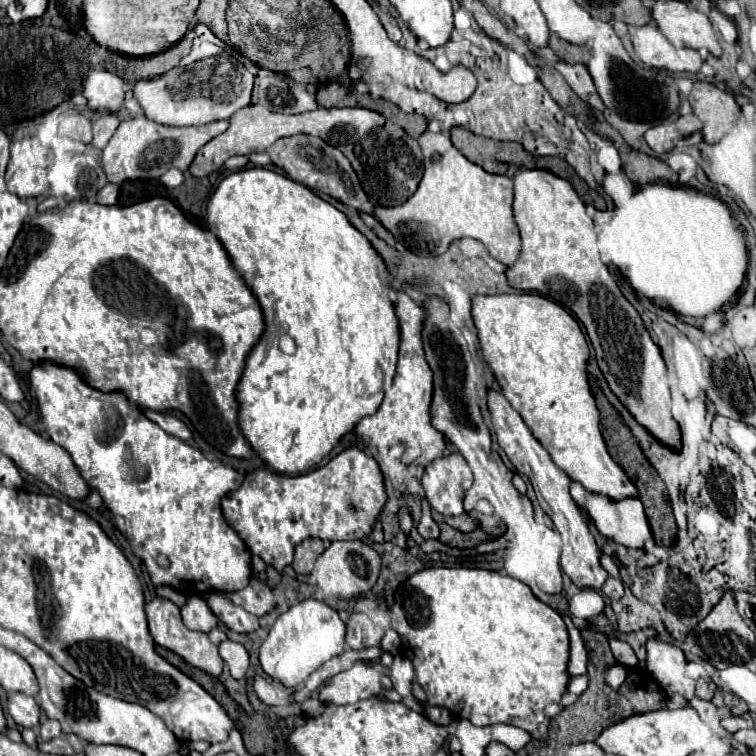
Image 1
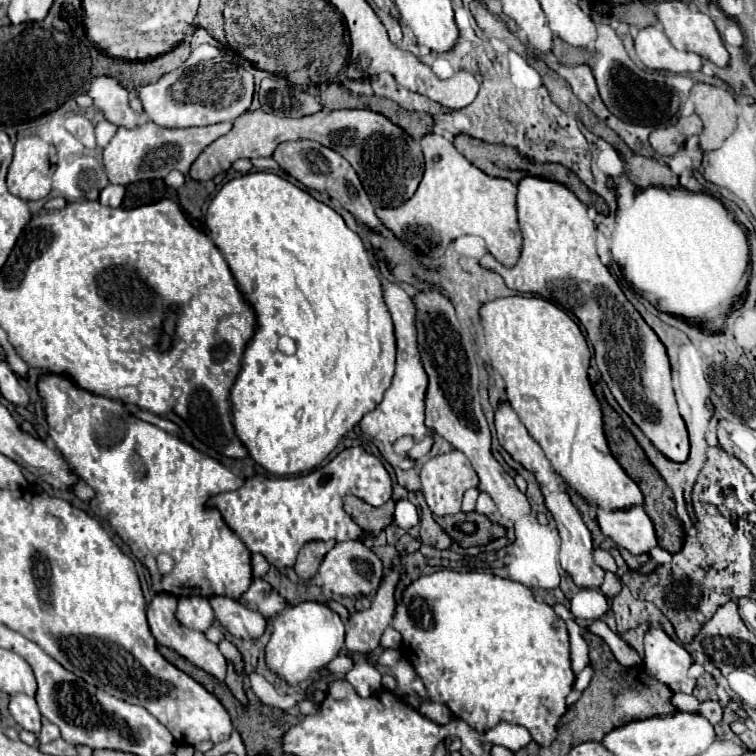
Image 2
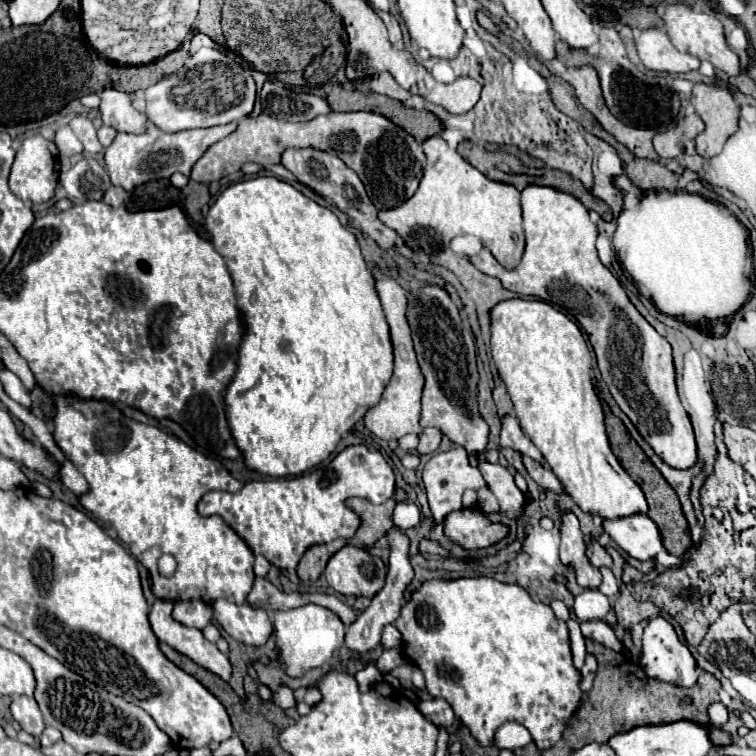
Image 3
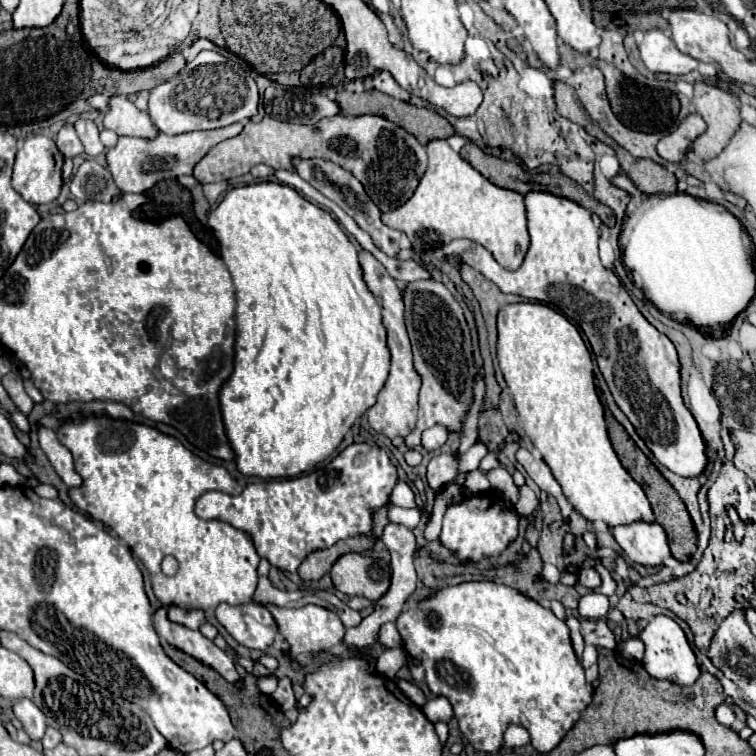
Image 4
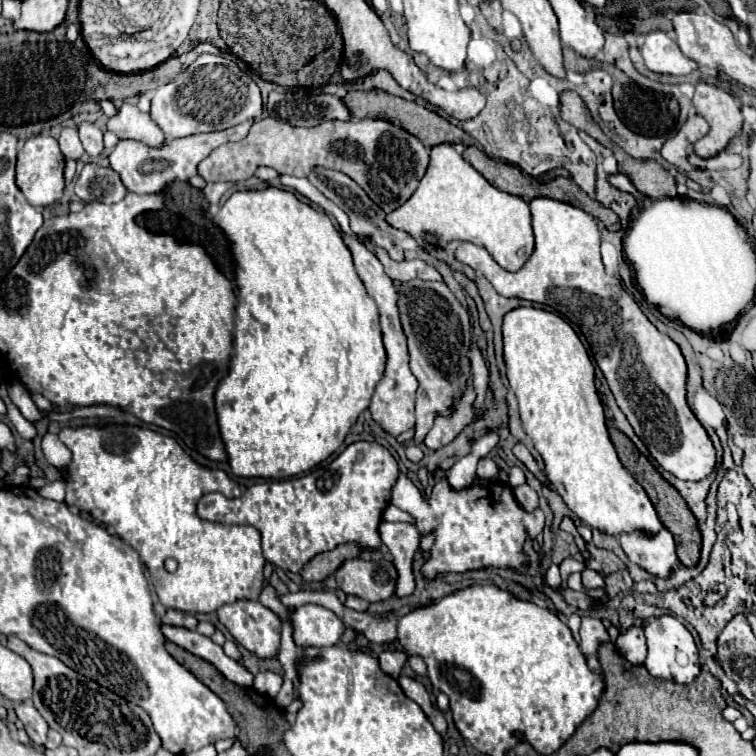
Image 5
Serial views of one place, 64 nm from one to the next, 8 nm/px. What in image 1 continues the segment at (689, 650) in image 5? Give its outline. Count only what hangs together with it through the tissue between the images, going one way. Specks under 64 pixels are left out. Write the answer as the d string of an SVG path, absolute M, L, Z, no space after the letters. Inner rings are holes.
M650 638L646 642L646 668L656 678L662 688L680 692L686 696L688 686L694 688L694 680L686 678L686 656L684 652L660 638Z

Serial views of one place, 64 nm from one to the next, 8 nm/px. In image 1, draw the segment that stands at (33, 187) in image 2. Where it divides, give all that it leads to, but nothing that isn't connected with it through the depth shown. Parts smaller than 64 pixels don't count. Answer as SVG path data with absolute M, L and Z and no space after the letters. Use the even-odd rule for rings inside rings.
M34 136L12 142L10 150L12 156L6 170L8 192L20 198L42 196L48 188L48 150Z

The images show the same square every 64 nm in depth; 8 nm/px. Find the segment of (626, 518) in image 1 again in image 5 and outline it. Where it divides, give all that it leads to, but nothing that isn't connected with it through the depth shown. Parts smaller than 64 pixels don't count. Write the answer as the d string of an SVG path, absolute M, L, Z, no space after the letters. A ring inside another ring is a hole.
M666 528L656 536L644 532L620 534L620 546L634 564L658 578L668 578L672 568L678 564L676 544Z

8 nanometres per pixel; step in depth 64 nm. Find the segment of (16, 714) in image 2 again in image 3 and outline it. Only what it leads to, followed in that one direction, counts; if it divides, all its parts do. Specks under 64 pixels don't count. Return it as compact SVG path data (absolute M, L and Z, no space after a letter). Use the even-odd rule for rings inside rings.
M18 696L18 698L14 698L10 710L12 710L12 716L20 722L22 730L26 730L32 736L42 734L44 718L42 718L42 712L40 712L36 700L32 700L28 696Z

